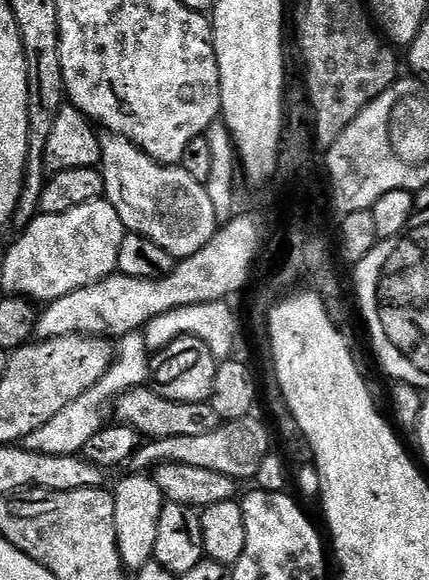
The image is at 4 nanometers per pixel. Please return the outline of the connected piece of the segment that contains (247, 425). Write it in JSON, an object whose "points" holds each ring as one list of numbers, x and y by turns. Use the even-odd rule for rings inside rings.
{"points":[[255,415,241,420,229,420,210,434,183,438,162,438,141,443,140,449,133,454,130,468,133,473,144,474,155,469,158,464,185,464,198,466,202,470,218,470,237,482,255,481,262,461,273,451,272,436,262,421]]}

